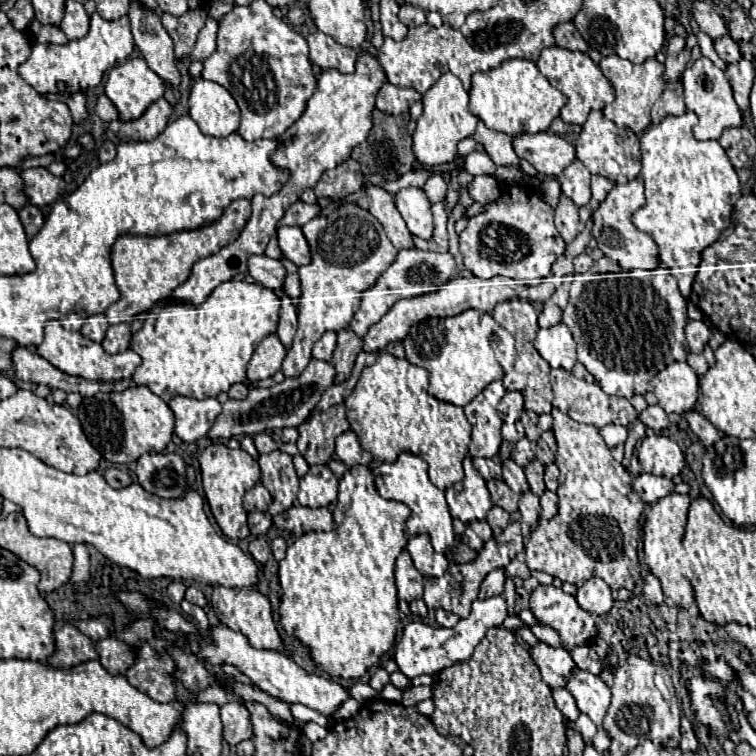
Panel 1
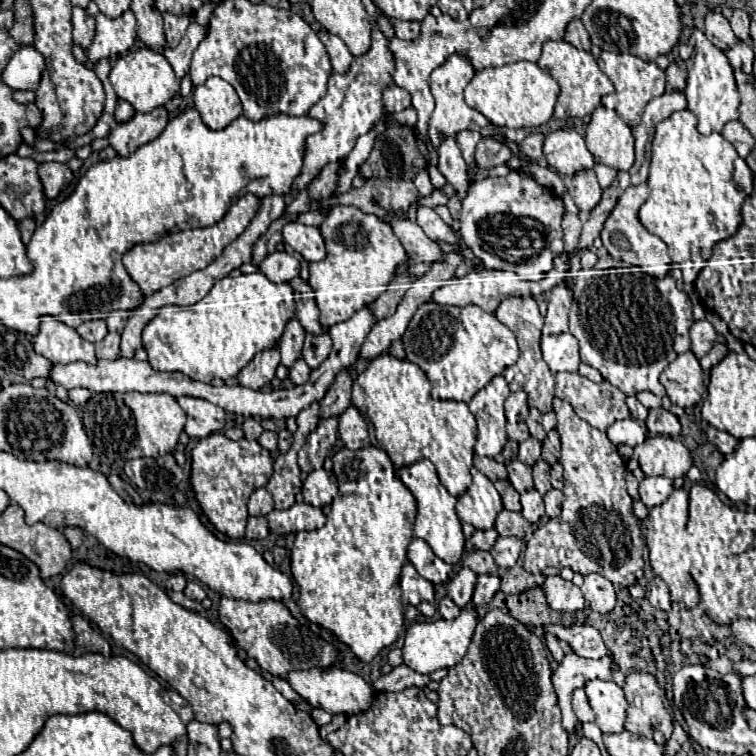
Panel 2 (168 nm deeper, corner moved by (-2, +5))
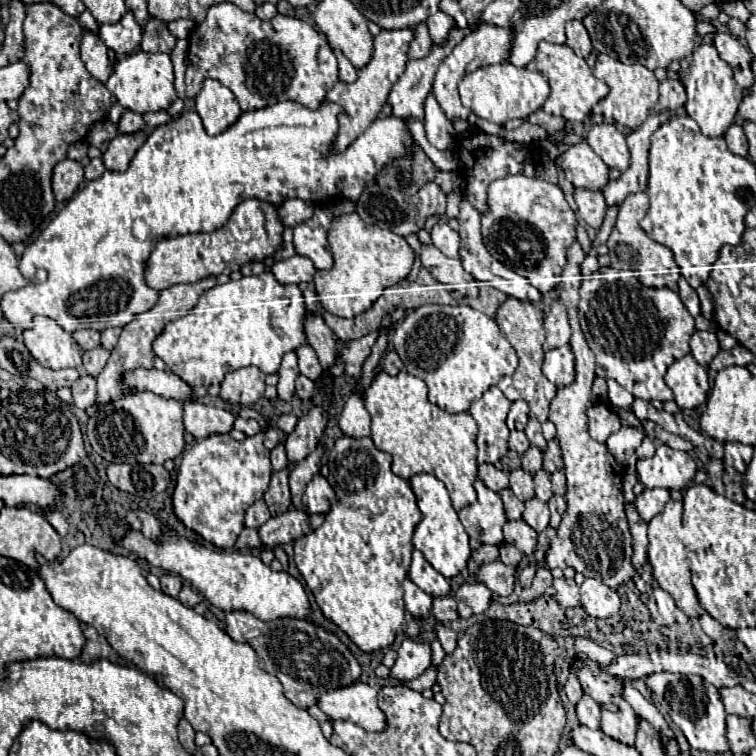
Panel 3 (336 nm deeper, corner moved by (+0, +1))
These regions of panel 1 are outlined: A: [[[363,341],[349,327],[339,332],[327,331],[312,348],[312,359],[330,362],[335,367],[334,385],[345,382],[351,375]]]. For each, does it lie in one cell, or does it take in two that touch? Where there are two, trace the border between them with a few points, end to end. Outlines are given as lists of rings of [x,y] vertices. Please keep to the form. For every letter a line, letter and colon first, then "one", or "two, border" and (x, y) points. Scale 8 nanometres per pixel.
A: two, border (336, 332), (336, 344), (332, 351), (331, 360)

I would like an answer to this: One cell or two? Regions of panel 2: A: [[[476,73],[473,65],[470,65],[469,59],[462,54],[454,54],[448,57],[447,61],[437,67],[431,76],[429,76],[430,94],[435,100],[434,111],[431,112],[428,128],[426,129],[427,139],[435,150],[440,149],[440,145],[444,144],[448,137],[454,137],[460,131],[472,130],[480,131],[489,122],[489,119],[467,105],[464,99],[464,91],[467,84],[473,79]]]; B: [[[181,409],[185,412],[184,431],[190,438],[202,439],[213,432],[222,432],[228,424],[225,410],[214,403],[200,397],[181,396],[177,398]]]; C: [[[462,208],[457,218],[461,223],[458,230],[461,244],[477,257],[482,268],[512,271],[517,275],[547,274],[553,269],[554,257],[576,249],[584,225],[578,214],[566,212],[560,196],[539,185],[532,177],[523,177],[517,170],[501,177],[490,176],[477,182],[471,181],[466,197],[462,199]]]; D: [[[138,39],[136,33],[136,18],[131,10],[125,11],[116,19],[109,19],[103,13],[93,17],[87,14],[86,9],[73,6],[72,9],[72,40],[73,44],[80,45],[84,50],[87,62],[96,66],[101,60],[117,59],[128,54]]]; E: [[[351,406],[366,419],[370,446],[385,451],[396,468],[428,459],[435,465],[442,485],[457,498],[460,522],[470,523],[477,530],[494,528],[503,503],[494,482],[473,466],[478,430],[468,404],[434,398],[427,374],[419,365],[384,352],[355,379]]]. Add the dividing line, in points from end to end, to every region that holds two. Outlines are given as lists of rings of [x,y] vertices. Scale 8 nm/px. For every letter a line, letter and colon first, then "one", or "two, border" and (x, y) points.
A: one
B: one
C: two, border (565, 211), (561, 218), (564, 251)
D: two, border (96, 17), (92, 40), (84, 50)
E: two, border (472, 465), (469, 469), (471, 482), (456, 497)

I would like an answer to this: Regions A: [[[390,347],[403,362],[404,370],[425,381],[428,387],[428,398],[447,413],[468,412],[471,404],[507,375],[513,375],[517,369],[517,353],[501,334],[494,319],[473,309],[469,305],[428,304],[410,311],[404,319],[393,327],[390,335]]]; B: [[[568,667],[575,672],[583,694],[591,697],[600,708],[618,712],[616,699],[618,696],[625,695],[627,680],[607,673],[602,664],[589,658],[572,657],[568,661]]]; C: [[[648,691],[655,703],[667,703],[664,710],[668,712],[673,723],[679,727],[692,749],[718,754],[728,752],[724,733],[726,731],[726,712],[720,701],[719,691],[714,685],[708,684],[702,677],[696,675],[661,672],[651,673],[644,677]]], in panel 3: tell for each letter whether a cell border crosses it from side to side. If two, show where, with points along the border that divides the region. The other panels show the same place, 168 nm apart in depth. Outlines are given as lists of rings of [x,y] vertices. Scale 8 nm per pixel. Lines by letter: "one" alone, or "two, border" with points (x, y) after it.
A: one
B: one
C: one

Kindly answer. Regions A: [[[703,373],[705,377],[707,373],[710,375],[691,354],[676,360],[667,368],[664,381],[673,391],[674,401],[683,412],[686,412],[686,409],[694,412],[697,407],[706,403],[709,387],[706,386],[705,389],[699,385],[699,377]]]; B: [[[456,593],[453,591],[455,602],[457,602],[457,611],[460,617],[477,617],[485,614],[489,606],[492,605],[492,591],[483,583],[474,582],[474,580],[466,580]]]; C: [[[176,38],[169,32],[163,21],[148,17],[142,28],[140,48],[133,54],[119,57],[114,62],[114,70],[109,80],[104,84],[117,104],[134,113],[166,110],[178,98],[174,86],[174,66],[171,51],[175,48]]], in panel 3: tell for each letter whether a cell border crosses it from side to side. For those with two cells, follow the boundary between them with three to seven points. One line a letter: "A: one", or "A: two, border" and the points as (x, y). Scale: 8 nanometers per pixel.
A: one
B: one
C: two, border (139, 49), (146, 52), (167, 52), (169, 54)

